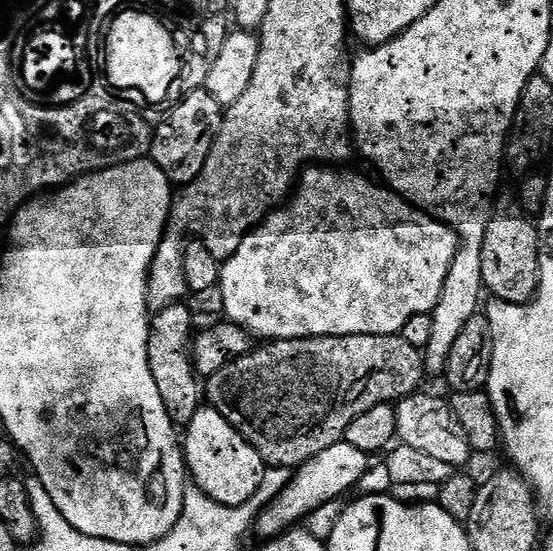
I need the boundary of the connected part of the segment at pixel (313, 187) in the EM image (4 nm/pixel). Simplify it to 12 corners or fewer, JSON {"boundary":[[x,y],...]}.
{"boundary":[[309,165],[220,268],[264,341],[399,335],[455,231]]}

